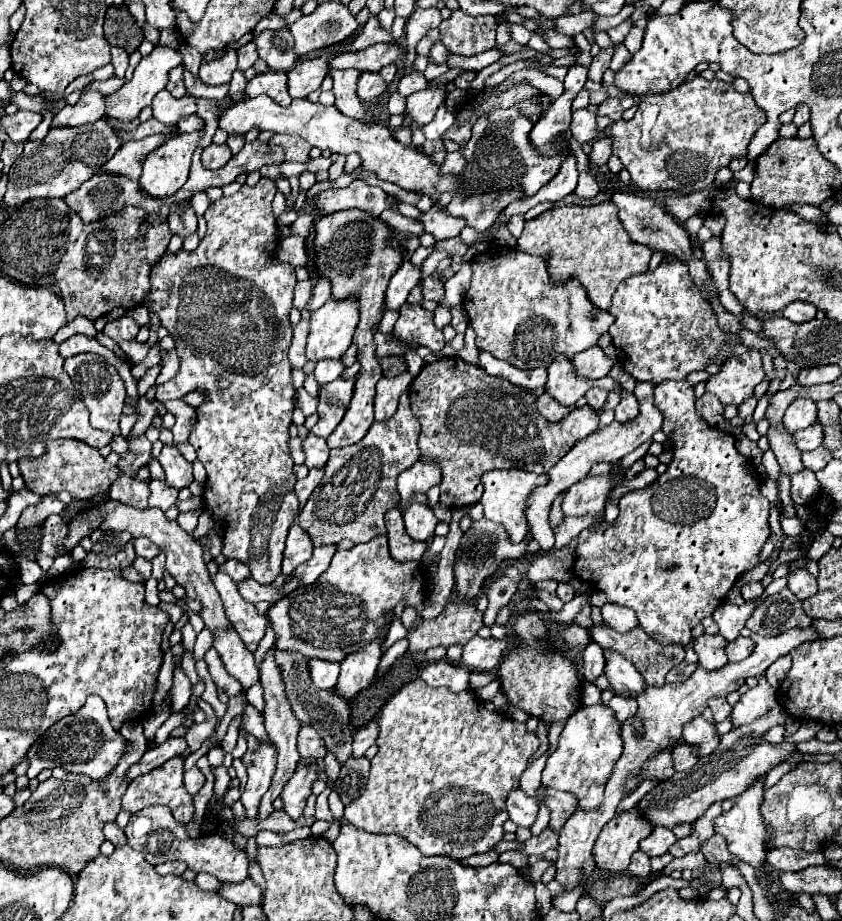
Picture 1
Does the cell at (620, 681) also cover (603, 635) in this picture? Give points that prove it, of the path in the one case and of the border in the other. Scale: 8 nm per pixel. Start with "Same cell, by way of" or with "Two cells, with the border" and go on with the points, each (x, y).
Two cells, with the border (604, 649), (614, 650), (629, 660), (643, 677), (646, 686)

